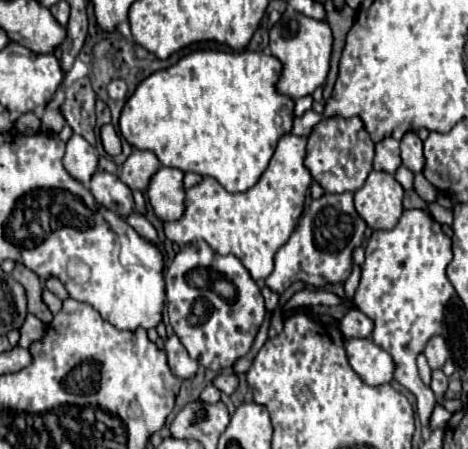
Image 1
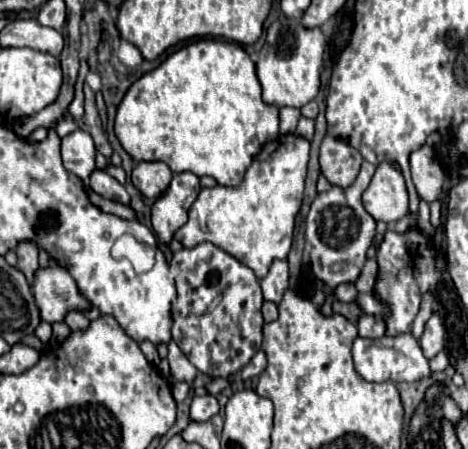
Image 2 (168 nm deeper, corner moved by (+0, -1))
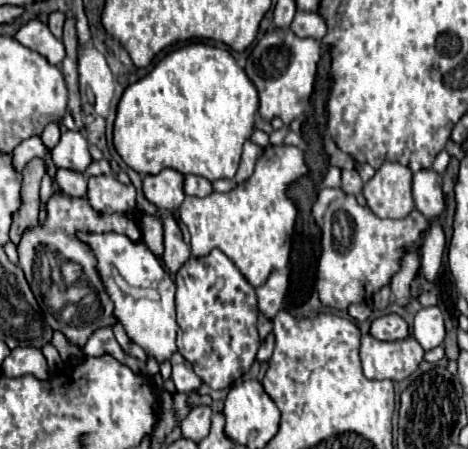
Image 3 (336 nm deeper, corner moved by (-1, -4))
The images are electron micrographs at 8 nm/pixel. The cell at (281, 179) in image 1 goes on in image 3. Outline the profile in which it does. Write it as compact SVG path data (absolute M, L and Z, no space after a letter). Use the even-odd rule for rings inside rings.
M266 146L256 162L254 174L230 192L212 192L204 198L186 196L178 208L180 220L192 236L192 256L206 256L212 248L222 250L256 288L272 270L284 270L290 260L292 232L298 216L286 190L308 172L304 152L298 146Z

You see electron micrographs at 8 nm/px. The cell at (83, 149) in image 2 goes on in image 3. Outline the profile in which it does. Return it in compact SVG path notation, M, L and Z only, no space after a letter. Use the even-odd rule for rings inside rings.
M78 130L64 132L60 142L52 150L52 160L58 168L66 168L66 170L84 174L86 168L92 164L86 136Z

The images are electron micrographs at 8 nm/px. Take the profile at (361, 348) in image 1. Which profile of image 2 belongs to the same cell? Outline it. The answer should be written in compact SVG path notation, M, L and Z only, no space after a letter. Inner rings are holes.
M401 333L395 337L381 337L381 339L365 339L357 337L353 343L353 361L357 373L365 381L419 381L423 377L429 377L431 369L427 363L427 357L423 355L417 339L411 333Z

